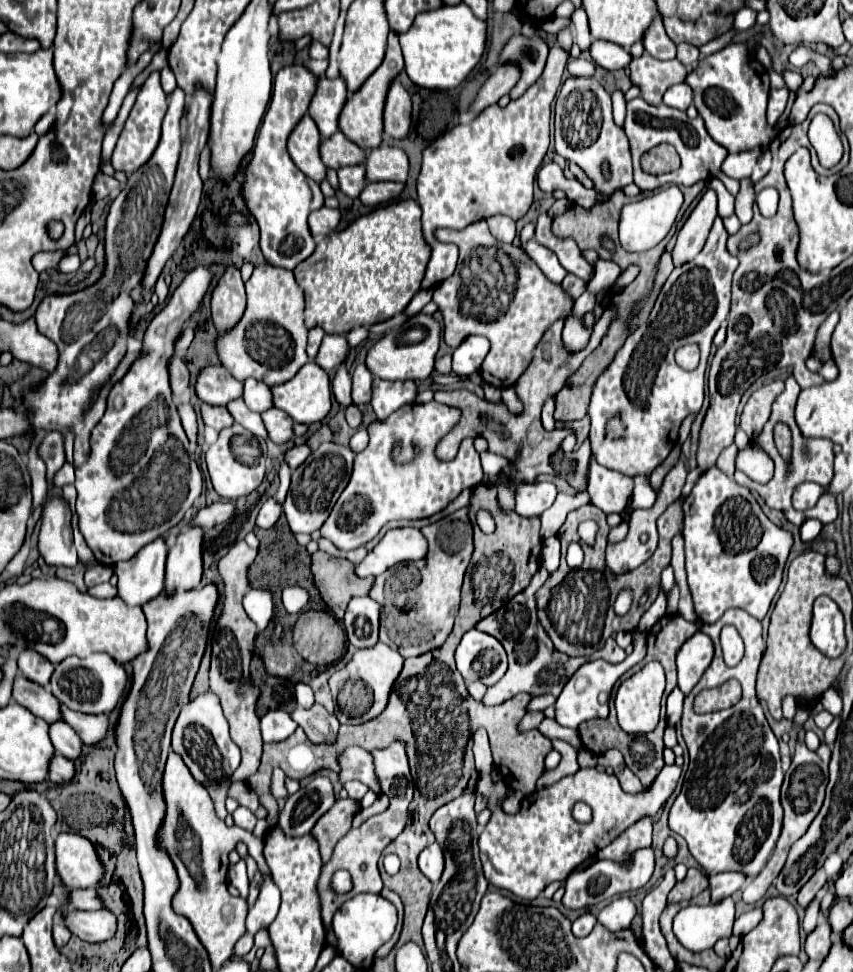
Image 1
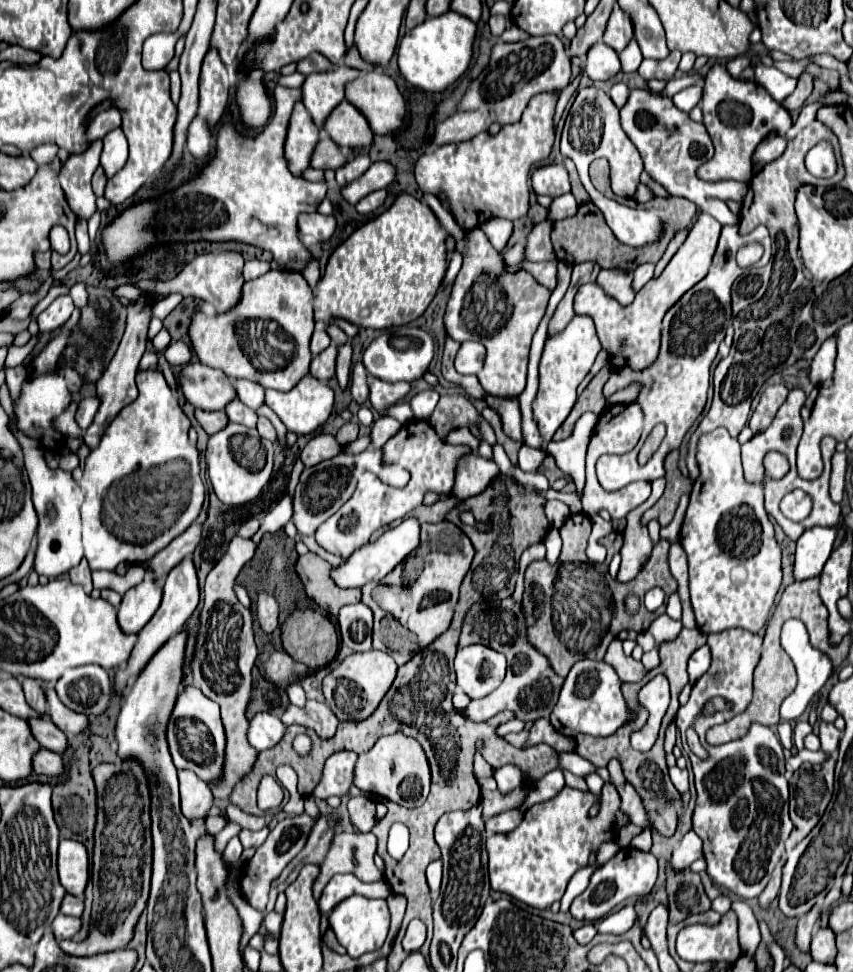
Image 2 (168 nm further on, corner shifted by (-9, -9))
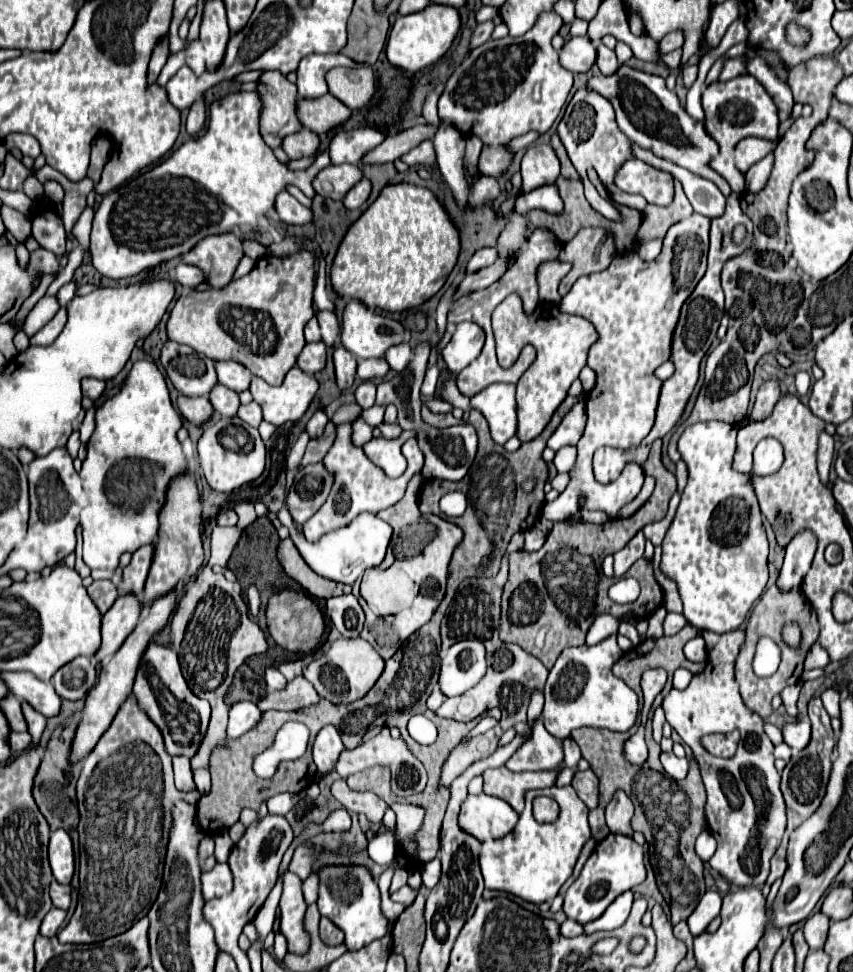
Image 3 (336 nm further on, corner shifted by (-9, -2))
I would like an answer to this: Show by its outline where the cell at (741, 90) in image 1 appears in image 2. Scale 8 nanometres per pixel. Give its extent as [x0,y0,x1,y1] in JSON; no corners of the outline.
[698,65,792,183]

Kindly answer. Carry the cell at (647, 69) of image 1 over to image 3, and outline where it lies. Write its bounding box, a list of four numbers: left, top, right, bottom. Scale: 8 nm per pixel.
[658,32,684,56]

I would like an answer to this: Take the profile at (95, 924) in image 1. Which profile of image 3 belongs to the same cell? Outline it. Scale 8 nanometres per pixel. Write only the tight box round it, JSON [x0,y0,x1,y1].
[40,908,66,936]

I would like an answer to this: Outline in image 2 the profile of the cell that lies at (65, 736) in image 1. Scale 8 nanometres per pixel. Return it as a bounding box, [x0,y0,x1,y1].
[26,719,66,753]

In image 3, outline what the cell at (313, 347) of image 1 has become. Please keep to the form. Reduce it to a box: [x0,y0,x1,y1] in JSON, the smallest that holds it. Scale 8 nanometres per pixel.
[304,318,322,342]

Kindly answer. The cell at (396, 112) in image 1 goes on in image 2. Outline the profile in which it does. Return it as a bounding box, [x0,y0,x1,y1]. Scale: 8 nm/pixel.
[344,71,406,135]

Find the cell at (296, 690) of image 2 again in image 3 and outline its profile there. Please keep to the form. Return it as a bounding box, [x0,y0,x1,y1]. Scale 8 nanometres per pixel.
[264,668,288,690]

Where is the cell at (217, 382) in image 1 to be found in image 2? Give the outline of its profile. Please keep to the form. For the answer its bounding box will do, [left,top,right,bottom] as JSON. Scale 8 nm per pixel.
[178,363,236,411]

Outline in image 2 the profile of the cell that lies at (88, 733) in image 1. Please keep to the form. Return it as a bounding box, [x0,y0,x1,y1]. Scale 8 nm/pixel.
[44,687,86,737]

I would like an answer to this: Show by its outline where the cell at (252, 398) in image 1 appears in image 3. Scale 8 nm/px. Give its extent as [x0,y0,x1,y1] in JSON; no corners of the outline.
[216,362,252,392]

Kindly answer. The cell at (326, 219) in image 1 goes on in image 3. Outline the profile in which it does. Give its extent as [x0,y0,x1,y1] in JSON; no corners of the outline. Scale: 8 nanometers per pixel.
[276,192,314,226]

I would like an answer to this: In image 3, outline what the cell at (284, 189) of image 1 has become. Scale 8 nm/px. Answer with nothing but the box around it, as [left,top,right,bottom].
[90,92,330,280]

